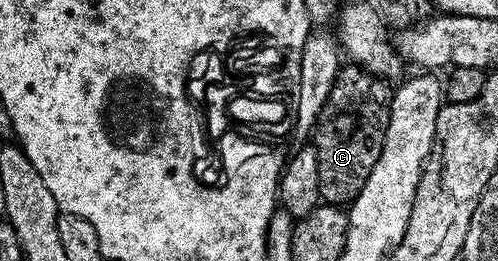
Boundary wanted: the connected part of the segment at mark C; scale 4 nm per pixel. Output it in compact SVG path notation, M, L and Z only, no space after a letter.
M358 65L348 66L340 66L313 132L319 198L327 205L350 205L357 193L365 189L365 181L369 181L377 157L381 157L391 112L392 92L388 84Z

